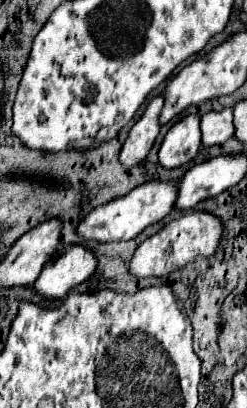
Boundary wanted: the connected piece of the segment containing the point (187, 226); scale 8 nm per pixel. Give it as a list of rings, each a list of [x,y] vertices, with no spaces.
[[[188,211],[182,217],[166,223],[158,233],[150,235],[134,253],[130,261],[130,271],[136,279],[140,277],[164,277],[174,269],[182,269],[186,263],[194,261],[198,255],[212,257],[222,241],[224,225],[210,211]]]

